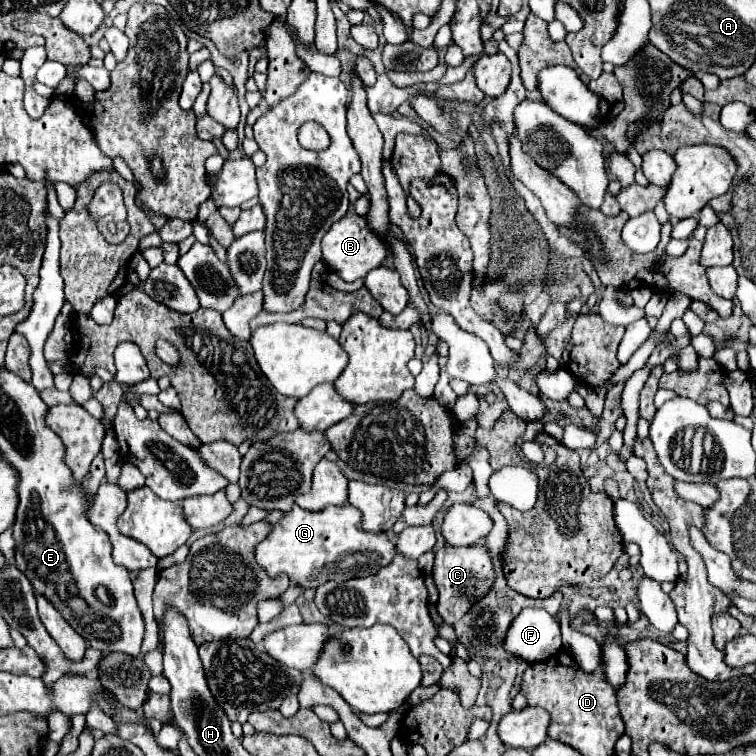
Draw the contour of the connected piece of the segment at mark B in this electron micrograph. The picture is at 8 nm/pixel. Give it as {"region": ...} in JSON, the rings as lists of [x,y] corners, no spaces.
{"region":[[[347,211],[345,217],[327,231],[321,245],[323,245],[323,263],[329,267],[329,271],[337,273],[343,281],[363,279],[371,269],[379,267],[389,253],[387,243],[367,227],[365,217],[359,217],[353,211]]]}

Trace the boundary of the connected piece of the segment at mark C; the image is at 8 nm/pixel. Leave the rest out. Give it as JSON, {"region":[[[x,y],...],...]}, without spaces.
{"region":[[[445,545],[435,553],[435,565],[433,565],[433,579],[439,589],[439,601],[437,601],[437,613],[443,617],[445,623],[453,625],[467,613],[467,609],[491,589],[491,583],[495,583],[495,573],[491,559],[487,555],[487,549],[483,545],[473,547],[451,547]]]}

